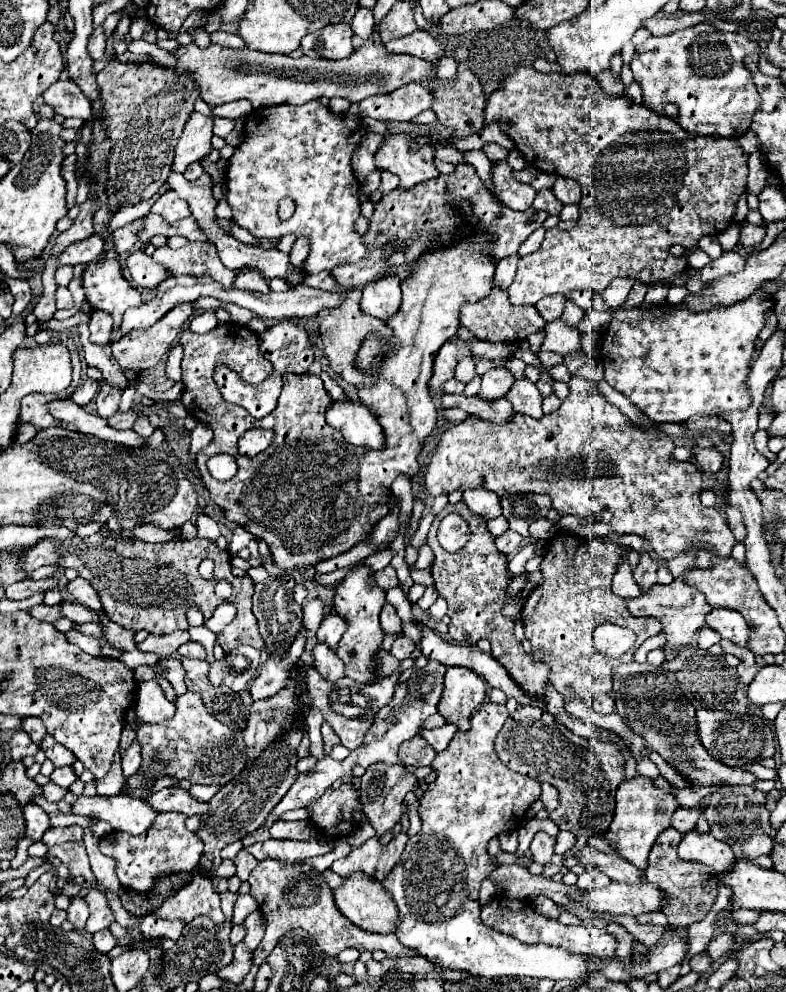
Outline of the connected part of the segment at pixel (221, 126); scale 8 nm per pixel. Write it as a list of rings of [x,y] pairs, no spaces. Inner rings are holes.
[[[222,117],[214,119],[214,135],[226,137],[232,129],[234,129],[234,121],[232,119],[222,119]]]

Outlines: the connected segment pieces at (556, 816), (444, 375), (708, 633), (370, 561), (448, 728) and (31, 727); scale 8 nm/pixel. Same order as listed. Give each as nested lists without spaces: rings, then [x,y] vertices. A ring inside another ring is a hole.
[[[518,707],[514,713],[510,713],[504,727],[500,729],[500,735],[496,737],[496,753],[500,761],[508,765],[508,769],[522,773],[522,775],[534,775],[534,779],[548,781],[550,785],[558,789],[560,807],[550,813],[550,819],[560,829],[572,831],[576,835],[576,841],[582,836],[582,829],[608,829],[610,827],[616,787],[624,779],[624,757],[612,743],[598,743],[598,741],[588,741],[584,737],[578,737],[572,731],[568,731],[562,723],[552,719],[550,713],[538,707]]]
[[[448,341],[442,345],[442,349],[436,355],[434,375],[430,379],[430,389],[438,391],[448,379],[452,379],[456,365],[458,365],[458,347],[452,341]]]
[[[702,627],[702,631],[698,633],[700,649],[710,649],[716,643],[720,643],[720,635],[716,635],[716,631],[712,631],[710,627]]]
[[[388,548],[368,556],[366,559],[363,560],[363,564],[369,566],[373,571],[379,571],[389,565],[391,560],[392,552],[391,549]]]
[[[444,725],[440,729],[426,729],[420,735],[436,749],[436,753],[440,753],[440,751],[444,751],[444,747],[448,747],[448,743],[454,737],[454,733],[456,733],[454,725]]]
[[[34,717],[22,719],[22,731],[26,731],[28,737],[30,737],[36,745],[40,745],[40,741],[42,741],[44,735],[46,735],[46,729],[44,729],[42,721],[40,721],[40,719],[34,719]]]

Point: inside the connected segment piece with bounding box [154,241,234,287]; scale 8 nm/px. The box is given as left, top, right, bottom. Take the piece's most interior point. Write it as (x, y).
(197, 259)

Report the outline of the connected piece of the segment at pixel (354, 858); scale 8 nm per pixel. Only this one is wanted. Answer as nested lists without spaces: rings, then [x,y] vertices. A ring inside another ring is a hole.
[[[404,831],[398,837],[394,837],[388,845],[382,845],[372,837],[364,845],[352,849],[348,857],[334,861],[330,869],[340,877],[360,871],[370,879],[382,883],[388,877],[388,873],[392,873],[392,867],[398,863],[406,847],[406,841],[408,841],[408,835]]]

